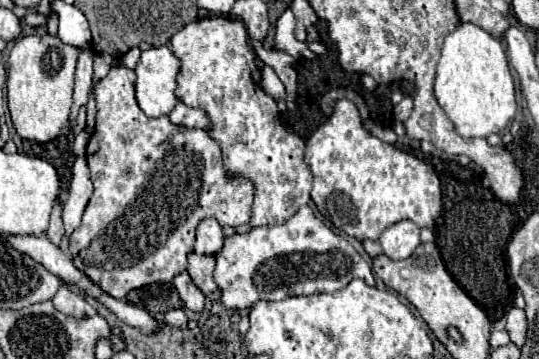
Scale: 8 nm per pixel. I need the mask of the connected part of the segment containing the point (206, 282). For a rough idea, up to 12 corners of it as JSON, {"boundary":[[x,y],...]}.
{"boundary":[[188,256],[188,274],[204,294],[216,290],[216,258]]}

